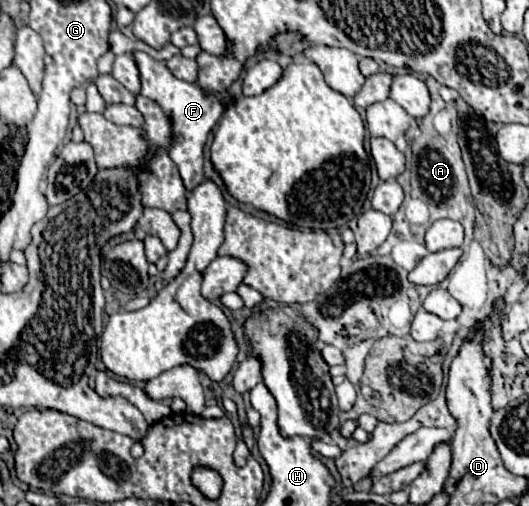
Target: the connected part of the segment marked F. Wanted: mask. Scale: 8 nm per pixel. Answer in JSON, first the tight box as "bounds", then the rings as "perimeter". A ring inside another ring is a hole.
{"bounds":[133,51,223,191],"perimeter":[[[133,51],[133,59],[139,67],[139,79],[143,79],[141,95],[157,101],[173,121],[173,149],[169,149],[169,157],[179,167],[185,189],[193,191],[197,185],[201,185],[205,181],[205,177],[203,177],[203,145],[207,141],[209,131],[221,117],[223,105],[221,105],[221,101],[217,101],[217,97],[205,93],[195,83],[187,83],[187,81],[173,77],[173,73],[169,73],[169,69],[163,63],[155,61],[147,53]]]}

